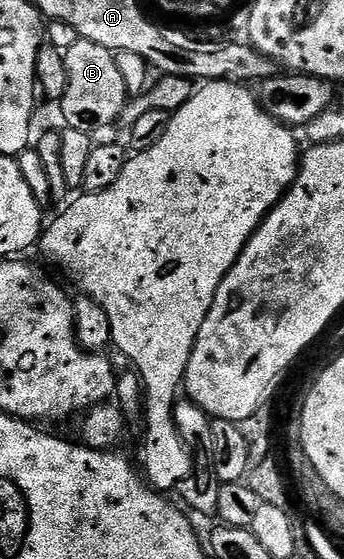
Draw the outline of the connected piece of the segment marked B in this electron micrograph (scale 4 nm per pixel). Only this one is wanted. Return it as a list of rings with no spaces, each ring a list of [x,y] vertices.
[[[78,38],[77,43],[71,45],[71,49],[67,49],[63,54],[67,65],[67,89],[63,98],[59,100],[59,107],[61,107],[62,117],[65,118],[64,126],[98,133],[97,131],[111,126],[113,122],[116,124],[121,114],[124,113],[125,104],[130,98],[129,90],[123,85],[123,77],[119,74],[116,54],[108,51],[103,45],[95,45],[95,41],[87,41],[83,38]]]

